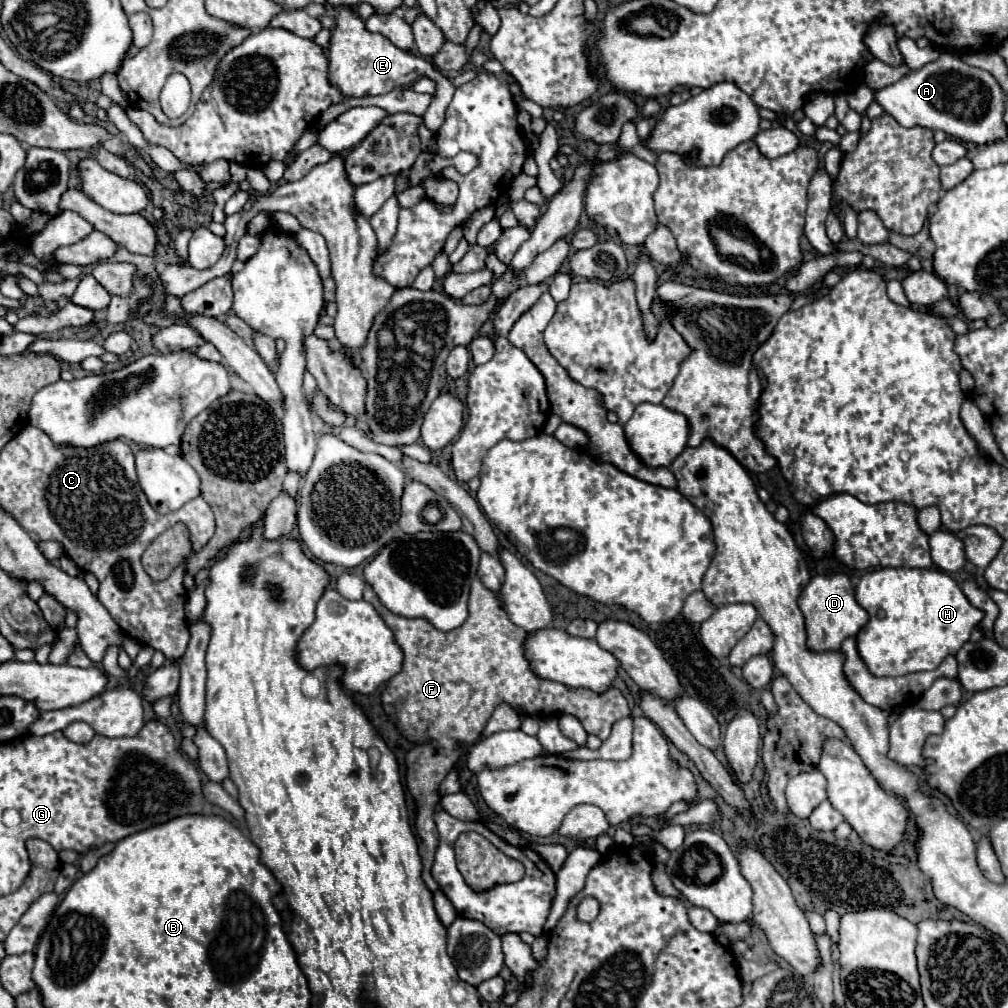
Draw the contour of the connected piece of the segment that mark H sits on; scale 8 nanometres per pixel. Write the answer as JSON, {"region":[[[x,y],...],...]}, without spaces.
{"region":[[[885,567],[869,571],[861,577],[855,589],[857,603],[869,613],[867,625],[857,633],[857,649],[869,671],[877,677],[897,677],[915,671],[935,669],[947,655],[955,655],[963,643],[969,641],[971,631],[981,623],[983,611],[973,607],[963,595],[961,587],[943,571]]]}

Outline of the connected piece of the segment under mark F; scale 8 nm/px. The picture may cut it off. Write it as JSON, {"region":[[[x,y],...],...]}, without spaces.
{"region":[[[475,577],[473,585],[471,585],[467,621],[461,627],[447,631],[447,633],[437,631],[425,619],[405,619],[405,617],[393,615],[387,607],[381,605],[381,601],[377,599],[371,585],[365,587],[363,599],[375,607],[375,611],[381,615],[385,625],[393,631],[395,641],[403,651],[403,669],[385,685],[381,701],[383,701],[383,709],[389,715],[389,719],[401,729],[401,733],[409,741],[415,743],[413,751],[409,751],[407,757],[405,757],[405,763],[407,763],[407,777],[405,779],[407,779],[407,789],[411,791],[411,795],[417,799],[417,805],[419,805],[415,829],[417,829],[417,835],[421,837],[421,843],[423,843],[423,847],[419,847],[419,855],[423,859],[423,881],[425,881],[427,889],[431,893],[435,893],[439,887],[437,887],[435,879],[431,877],[431,865],[433,865],[433,855],[435,855],[437,841],[439,841],[437,827],[435,827],[435,821],[433,821],[433,807],[439,803],[437,789],[439,789],[441,781],[445,779],[445,775],[451,771],[453,763],[459,759],[459,747],[457,745],[461,741],[463,743],[477,741],[479,735],[483,733],[493,709],[499,703],[505,701],[505,703],[513,705],[517,711],[523,711],[527,715],[539,715],[539,717],[571,713],[571,715],[579,717],[579,721],[583,723],[587,733],[593,733],[601,739],[607,739],[613,723],[617,719],[629,717],[631,709],[629,709],[627,699],[621,695],[619,689],[609,689],[603,695],[597,695],[589,689],[569,689],[563,683],[537,677],[529,667],[529,659],[525,657],[527,633],[521,627],[513,625],[513,621],[505,613],[501,593],[499,591],[493,593],[491,589],[485,589],[485,585],[481,583],[479,577]]]}

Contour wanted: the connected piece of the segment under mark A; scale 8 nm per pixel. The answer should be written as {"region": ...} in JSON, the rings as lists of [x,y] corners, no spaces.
{"region":[[[941,53],[937,61],[911,71],[901,81],[873,91],[873,101],[879,103],[891,117],[903,127],[921,125],[927,129],[941,129],[951,137],[971,141],[977,145],[993,143],[1007,137],[1007,125],[1003,123],[1003,89],[997,79],[983,69],[967,65],[963,59]]]}

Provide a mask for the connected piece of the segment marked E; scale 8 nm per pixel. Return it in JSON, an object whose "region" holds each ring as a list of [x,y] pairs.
{"region":[[[347,7],[339,9],[337,27],[331,35],[331,47],[329,47],[329,83],[335,85],[345,97],[365,97],[365,95],[381,95],[389,93],[395,87],[407,87],[413,85],[421,77],[431,77],[437,83],[437,95],[431,101],[431,113],[429,121],[425,121],[425,127],[433,133],[441,127],[445,119],[445,109],[455,93],[455,87],[447,77],[443,77],[429,61],[423,57],[417,57],[409,51],[403,51],[395,47],[387,37],[379,33],[371,33],[365,29],[365,23],[359,15],[351,13]]]}

